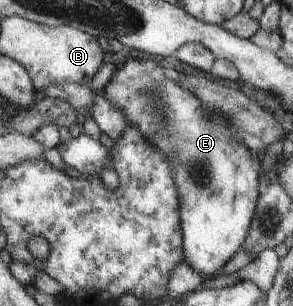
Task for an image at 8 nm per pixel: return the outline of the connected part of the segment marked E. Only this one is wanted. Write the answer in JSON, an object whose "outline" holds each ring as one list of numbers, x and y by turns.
{"outline":[[127,59,122,66,119,66,119,68,113,71,111,79,100,91,117,110,123,112,126,122,131,122,131,124,147,138,149,144,153,144,159,152,163,152,163,156,167,158,167,162,169,162,169,166,171,166,171,176,173,176,173,182,175,182,175,188,177,188,177,198,179,198,179,219,181,220,182,250,185,264,187,264,193,272,197,272,199,276,203,276,203,282,219,275,221,266,239,251,239,246,243,245,243,240,245,240,247,230,249,230,249,224,251,224,251,218,253,218,253,212,255,212,255,204,257,204,259,195,259,176,255,173,255,170,253,170,251,151,242,143,239,136,235,134,235,130,233,130,231,126,227,126,227,122,225,122,223,118,219,118,215,113,211,114,211,112,207,112,207,109,211,109,212,107,206,105,206,103,200,99,199,94,191,94,191,92,187,92,185,88,177,86,173,80,165,78,161,66,157,66,153,60]]}

